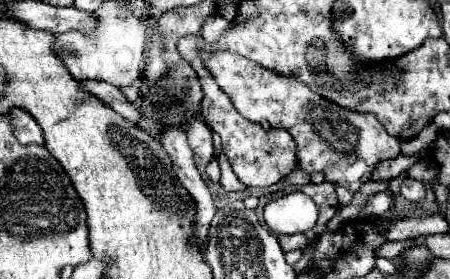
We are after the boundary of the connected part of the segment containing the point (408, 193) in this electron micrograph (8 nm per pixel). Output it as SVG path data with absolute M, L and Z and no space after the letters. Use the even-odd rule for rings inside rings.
M406 177L406 179L402 181L402 189L400 189L400 193L402 193L408 201L418 203L418 201L422 201L422 199L426 197L426 187L424 187L422 181L412 179L412 177Z

